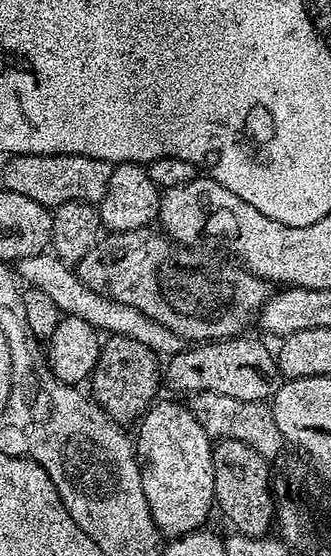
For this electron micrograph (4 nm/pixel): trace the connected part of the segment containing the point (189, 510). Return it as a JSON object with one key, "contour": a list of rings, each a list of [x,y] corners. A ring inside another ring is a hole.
{"contour":[[[157,400],[155,403],[148,406],[148,412],[143,417],[139,418],[138,426],[140,425],[140,434],[135,434],[134,444],[136,447],[136,459],[140,463],[140,474],[142,475],[142,492],[146,495],[146,503],[150,503],[150,515],[154,519],[154,523],[161,531],[165,538],[173,539],[181,537],[184,534],[193,533],[199,530],[204,520],[211,515],[212,509],[214,513],[214,459],[212,451],[214,448],[213,438],[206,435],[206,431],[202,431],[202,423],[198,423],[198,419],[193,415],[191,408],[187,404],[179,405],[176,401]]]}

